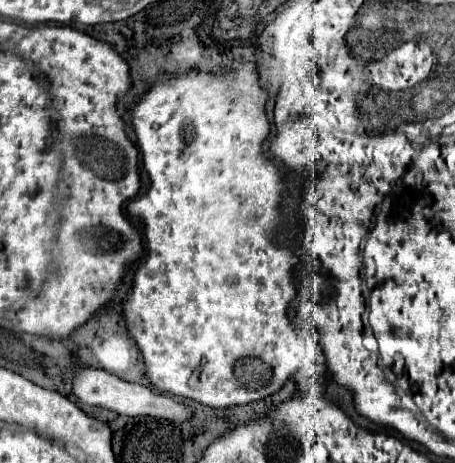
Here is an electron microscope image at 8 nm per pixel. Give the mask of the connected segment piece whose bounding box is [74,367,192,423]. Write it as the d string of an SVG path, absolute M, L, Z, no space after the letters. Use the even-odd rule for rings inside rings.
M82 369L80 373L76 373L74 377L74 393L80 401L88 403L88 405L98 405L110 411L116 411L120 415L128 415L128 417L136 417L136 415L146 415L146 417L156 417L156 419L168 419L168 421L188 421L192 417L192 411L178 403L172 401L166 395L160 393L152 393L148 387L138 385L138 383L128 383L118 379L116 375L104 371L104 369Z

